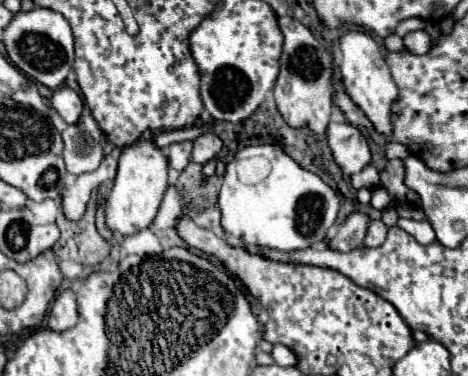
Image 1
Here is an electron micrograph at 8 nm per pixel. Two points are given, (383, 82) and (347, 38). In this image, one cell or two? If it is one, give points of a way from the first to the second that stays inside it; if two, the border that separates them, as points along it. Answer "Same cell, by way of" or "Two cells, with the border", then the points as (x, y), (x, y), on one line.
Same cell, by way of (364, 60)

